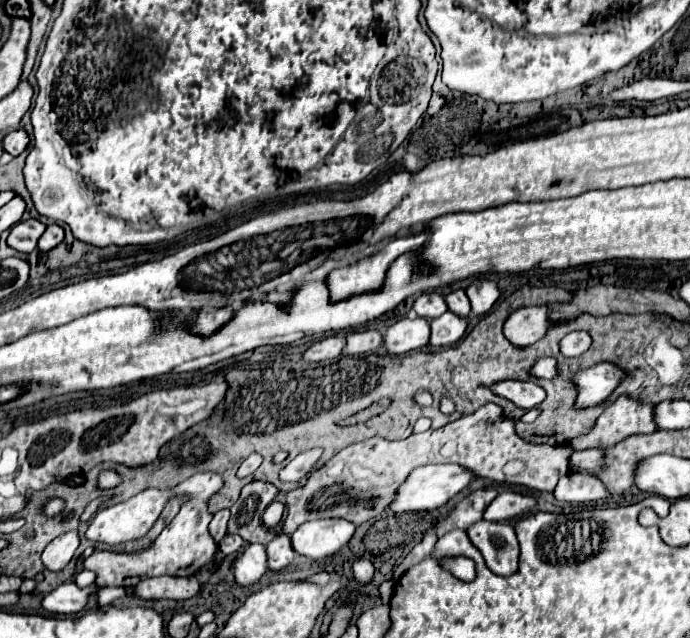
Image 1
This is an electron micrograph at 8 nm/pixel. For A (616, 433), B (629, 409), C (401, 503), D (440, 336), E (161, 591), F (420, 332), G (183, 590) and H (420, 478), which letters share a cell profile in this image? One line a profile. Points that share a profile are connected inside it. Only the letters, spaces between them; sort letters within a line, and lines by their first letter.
A B
C H
D
E G
F

